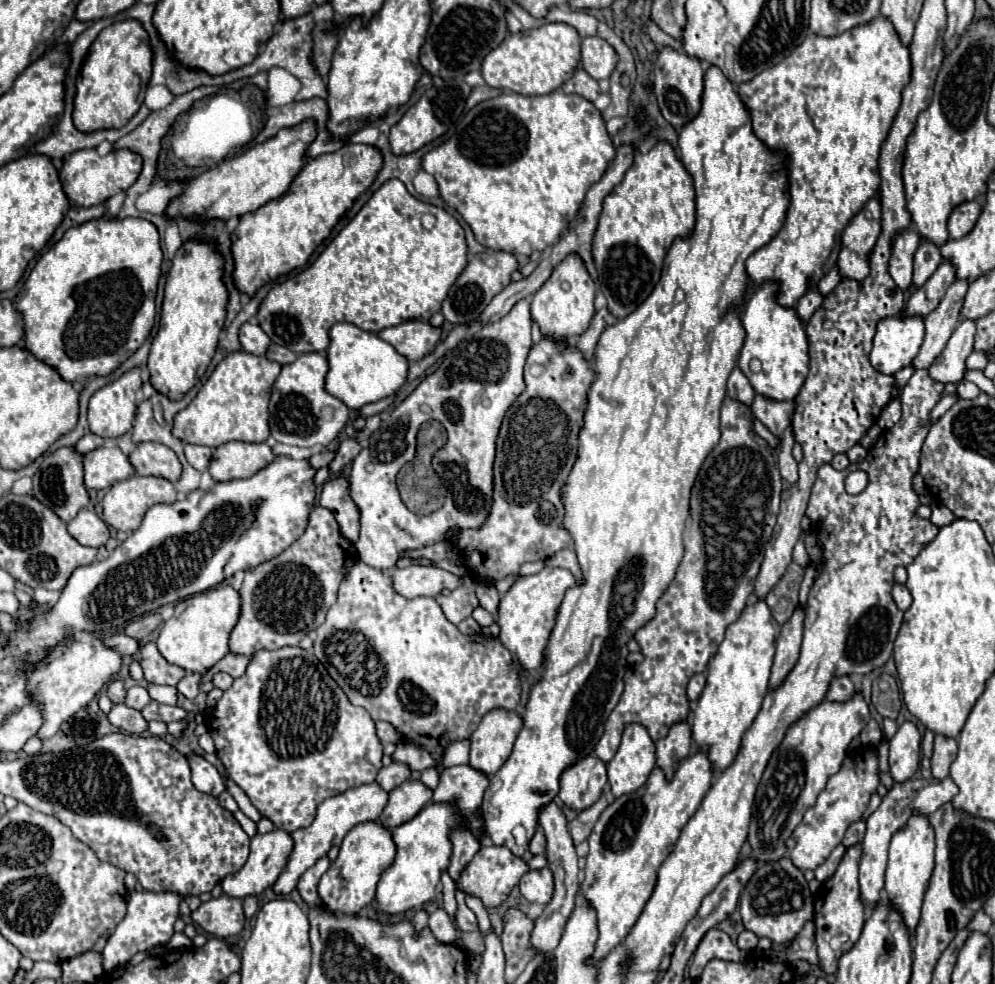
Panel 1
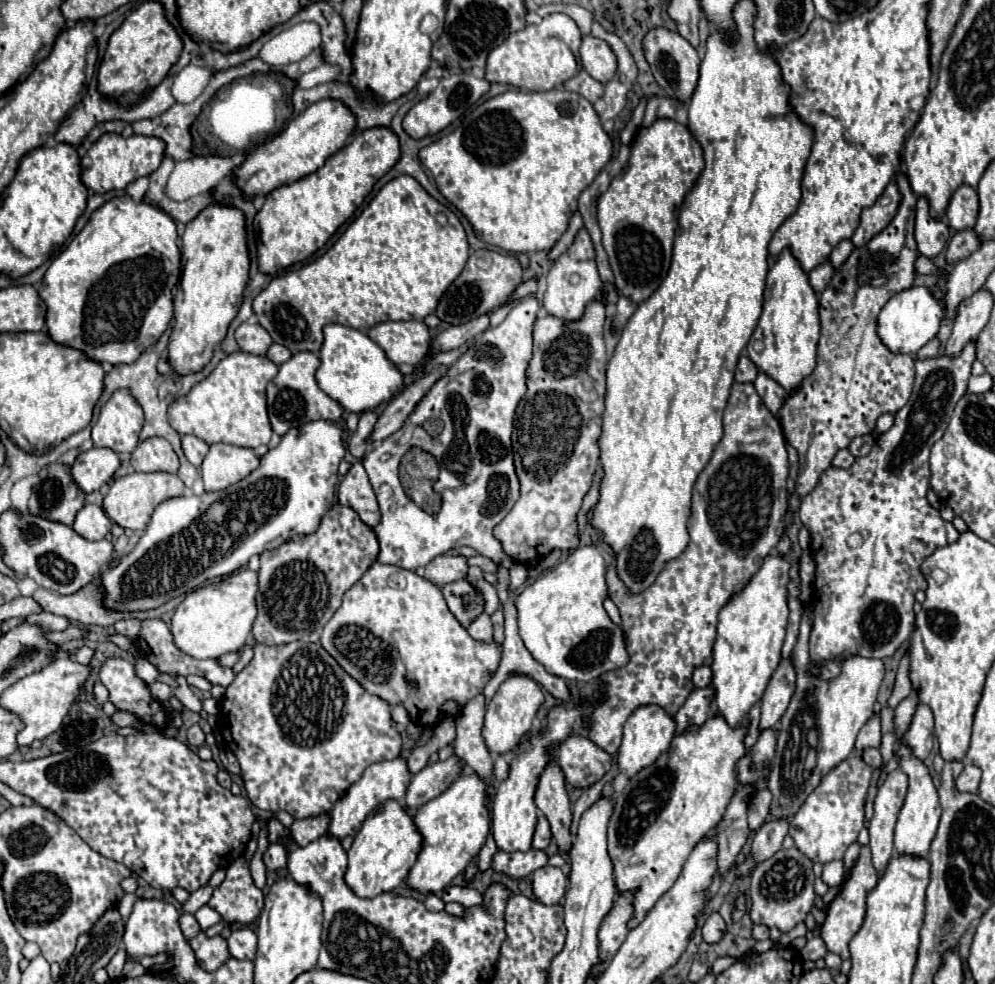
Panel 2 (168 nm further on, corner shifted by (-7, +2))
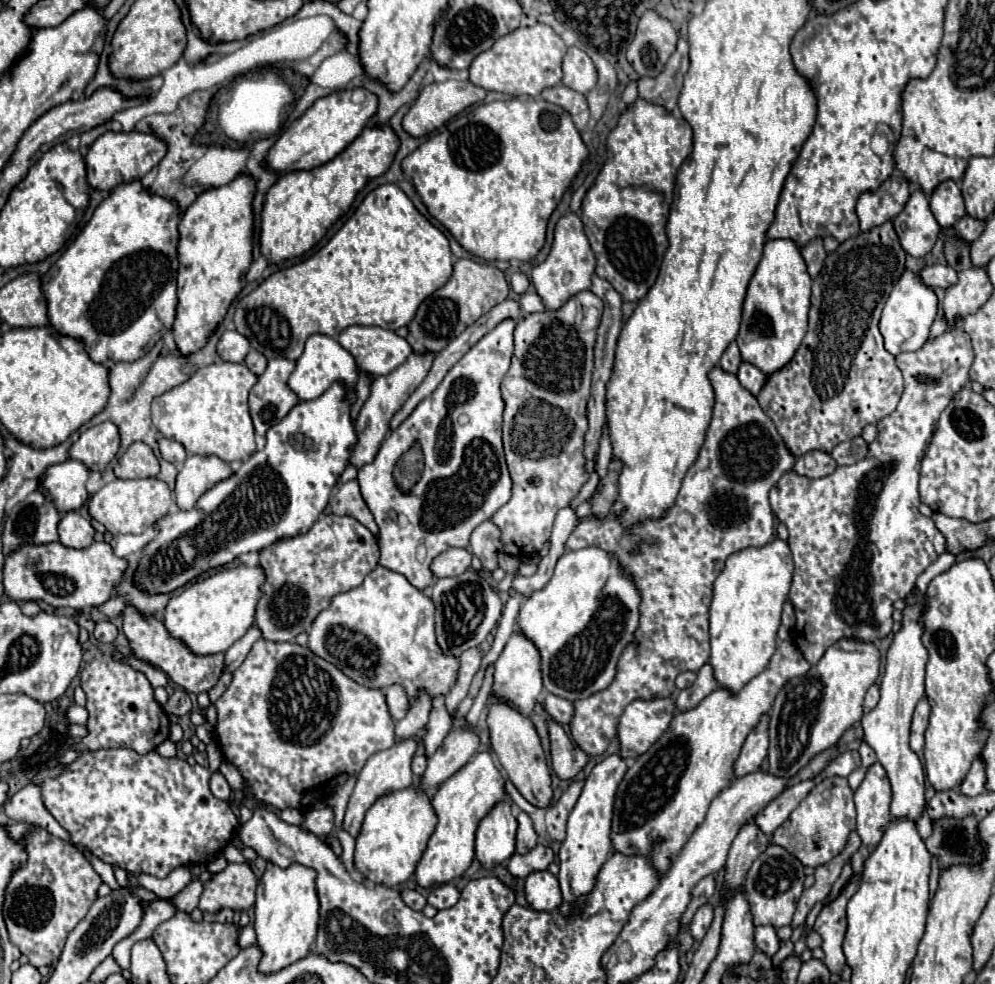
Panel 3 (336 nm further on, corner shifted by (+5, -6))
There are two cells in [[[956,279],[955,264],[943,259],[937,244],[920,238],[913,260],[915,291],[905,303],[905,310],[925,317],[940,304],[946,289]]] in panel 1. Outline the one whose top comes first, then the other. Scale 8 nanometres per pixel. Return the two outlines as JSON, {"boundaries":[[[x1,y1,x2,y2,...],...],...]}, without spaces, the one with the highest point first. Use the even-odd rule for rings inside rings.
{"boundaries":[[[920,238,913,260,913,288,920,288,938,269,943,259,940,248,927,238]],[[942,259,938,269,926,280,925,284,915,289,905,303,907,313,926,316,940,304,944,293,953,280,956,280,955,264,951,260]]]}

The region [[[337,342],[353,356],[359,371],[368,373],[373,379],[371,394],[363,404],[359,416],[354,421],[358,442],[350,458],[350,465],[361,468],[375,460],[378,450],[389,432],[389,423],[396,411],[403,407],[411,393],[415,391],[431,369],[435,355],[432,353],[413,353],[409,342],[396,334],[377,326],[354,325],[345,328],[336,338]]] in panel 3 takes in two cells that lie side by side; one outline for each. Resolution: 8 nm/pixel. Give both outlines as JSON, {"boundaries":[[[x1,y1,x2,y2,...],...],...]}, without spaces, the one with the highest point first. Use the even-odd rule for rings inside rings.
{"boundaries":[[[349,326,336,339,353,356,359,371,372,378,390,374,413,353,405,338,377,326]],[[411,353,405,363,398,366,390,374,377,376,372,379,371,394,368,400,363,404,359,416,354,421,358,442,355,444,350,458,350,465,361,468,375,460,378,450,389,432,391,432,389,423,394,418,396,411,403,407,411,393,415,391,421,382,427,376,431,369,435,355,432,353]]]}

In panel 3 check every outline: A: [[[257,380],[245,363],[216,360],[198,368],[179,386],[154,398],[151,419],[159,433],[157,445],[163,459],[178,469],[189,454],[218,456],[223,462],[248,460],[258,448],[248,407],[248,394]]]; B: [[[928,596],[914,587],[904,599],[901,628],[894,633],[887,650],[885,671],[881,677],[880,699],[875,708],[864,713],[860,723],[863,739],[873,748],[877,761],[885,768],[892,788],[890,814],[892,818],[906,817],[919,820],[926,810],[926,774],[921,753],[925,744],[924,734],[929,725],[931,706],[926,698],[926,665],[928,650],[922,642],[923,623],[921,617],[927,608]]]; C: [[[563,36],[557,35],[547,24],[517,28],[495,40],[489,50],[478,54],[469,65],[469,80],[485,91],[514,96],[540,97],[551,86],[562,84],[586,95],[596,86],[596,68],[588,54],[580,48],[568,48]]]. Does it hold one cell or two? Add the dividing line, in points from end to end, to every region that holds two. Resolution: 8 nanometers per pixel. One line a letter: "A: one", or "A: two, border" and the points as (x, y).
A: two, border (159, 436), (175, 439), (188, 454)
B: two, border (925, 697), (914, 707), (909, 728), (909, 746), (920, 754)
C: two, border (567, 47), (561, 60), (562, 75), (560, 82)

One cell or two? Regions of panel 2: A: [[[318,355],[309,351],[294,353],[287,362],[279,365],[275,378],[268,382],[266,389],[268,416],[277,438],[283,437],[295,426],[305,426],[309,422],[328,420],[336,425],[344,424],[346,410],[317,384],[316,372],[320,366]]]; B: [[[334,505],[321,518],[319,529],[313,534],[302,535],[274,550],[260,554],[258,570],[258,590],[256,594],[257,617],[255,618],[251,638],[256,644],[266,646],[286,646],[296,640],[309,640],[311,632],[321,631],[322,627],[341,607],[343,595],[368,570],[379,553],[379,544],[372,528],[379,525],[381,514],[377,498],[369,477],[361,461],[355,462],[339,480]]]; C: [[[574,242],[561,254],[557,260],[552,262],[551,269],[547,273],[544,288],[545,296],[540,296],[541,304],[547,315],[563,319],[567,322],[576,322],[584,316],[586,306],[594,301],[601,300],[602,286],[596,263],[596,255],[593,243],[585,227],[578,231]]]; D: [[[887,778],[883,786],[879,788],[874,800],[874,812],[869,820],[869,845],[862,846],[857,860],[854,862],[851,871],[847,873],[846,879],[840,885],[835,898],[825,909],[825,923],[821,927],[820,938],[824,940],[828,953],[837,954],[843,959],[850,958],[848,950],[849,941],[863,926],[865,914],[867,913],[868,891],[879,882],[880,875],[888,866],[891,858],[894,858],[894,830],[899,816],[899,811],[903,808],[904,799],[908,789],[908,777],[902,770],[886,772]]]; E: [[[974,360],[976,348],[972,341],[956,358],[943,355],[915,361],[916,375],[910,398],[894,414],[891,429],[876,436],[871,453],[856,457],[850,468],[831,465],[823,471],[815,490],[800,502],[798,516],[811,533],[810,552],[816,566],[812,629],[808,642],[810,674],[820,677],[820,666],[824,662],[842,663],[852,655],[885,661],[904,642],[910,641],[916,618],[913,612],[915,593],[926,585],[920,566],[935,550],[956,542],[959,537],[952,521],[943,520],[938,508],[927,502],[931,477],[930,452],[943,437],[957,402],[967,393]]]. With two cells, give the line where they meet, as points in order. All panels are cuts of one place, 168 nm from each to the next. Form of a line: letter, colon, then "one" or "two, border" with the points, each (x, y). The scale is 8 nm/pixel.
A: one
B: two, border (335, 501), (342, 505), (347, 505), (371, 529)
C: one
D: two, border (868, 846), (871, 863), (879, 875)
E: one

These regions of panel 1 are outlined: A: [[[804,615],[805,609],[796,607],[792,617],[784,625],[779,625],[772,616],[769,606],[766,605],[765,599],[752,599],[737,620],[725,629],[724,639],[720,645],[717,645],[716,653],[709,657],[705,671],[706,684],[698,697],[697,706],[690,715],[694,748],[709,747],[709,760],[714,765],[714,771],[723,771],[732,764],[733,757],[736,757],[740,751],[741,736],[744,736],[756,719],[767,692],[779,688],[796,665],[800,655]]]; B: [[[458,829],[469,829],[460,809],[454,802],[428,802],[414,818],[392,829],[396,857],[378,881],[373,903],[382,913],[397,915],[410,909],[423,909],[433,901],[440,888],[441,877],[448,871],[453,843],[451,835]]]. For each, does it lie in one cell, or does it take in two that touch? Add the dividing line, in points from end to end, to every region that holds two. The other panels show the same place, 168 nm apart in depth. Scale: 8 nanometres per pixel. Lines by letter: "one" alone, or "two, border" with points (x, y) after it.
A: two, border (781, 625), (774, 645), (772, 664), (768, 677), (769, 690)
B: one

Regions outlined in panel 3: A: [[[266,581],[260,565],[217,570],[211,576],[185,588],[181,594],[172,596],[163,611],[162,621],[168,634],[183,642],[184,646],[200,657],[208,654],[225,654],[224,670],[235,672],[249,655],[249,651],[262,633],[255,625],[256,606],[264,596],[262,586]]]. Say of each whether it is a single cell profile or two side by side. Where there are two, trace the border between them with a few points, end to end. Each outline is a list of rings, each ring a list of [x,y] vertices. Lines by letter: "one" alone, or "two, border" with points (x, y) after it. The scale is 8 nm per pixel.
A: two, border (254, 625), (238, 640), (223, 652)

